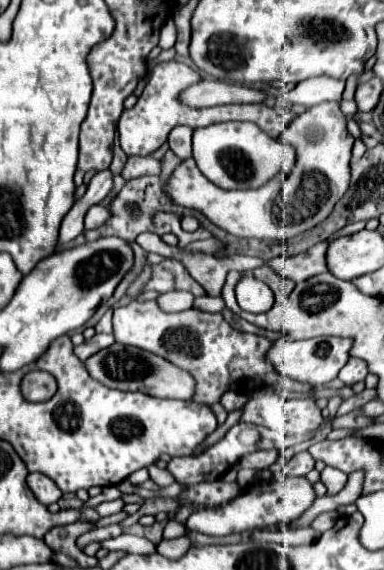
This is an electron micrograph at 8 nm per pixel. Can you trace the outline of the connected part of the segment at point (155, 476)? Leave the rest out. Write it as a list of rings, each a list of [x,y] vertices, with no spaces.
[[[150,464],[148,466],[148,472],[150,472],[150,478],[158,484],[158,486],[170,486],[174,480],[172,480],[172,474],[166,470],[166,468],[160,468],[156,464]]]

